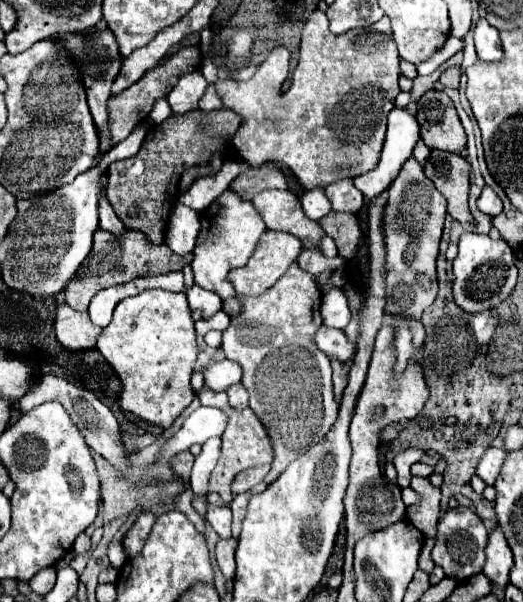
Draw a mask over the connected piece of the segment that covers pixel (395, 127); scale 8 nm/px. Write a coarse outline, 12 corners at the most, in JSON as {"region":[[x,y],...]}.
{"region":[[393,109],[379,163],[353,179],[373,199],[387,191],[419,139],[419,125]]}

